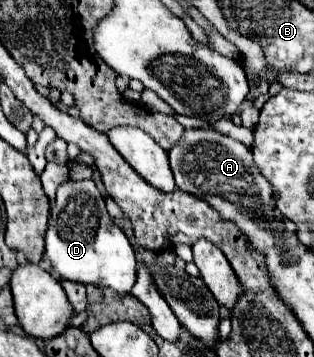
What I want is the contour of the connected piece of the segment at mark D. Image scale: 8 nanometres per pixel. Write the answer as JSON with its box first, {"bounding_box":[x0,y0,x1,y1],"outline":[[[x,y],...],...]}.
{"bounding_box":[45,179,135,295],"outline":[[[95,179],[65,181],[59,185],[57,199],[51,203],[49,229],[45,233],[45,257],[51,263],[53,275],[61,281],[109,287],[119,295],[131,293],[135,285],[135,251],[125,233],[115,227],[107,215],[105,199],[97,189]]]}

